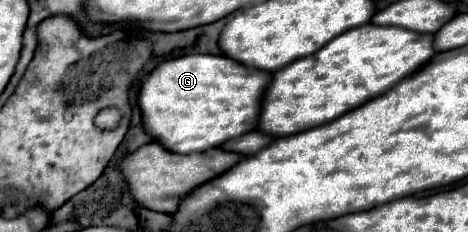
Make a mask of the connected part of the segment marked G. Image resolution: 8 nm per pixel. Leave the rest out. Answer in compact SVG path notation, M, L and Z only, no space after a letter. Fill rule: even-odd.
M189 54L183 58L167 60L159 64L141 84L139 90L139 106L143 114L143 126L147 134L151 134L159 144L171 148L171 152L191 154L205 152L211 148L223 146L223 142L243 136L247 132L257 130L259 124L259 94L263 94L263 86L271 82L271 72L263 72L257 68L249 68L239 64L227 56L215 54Z

